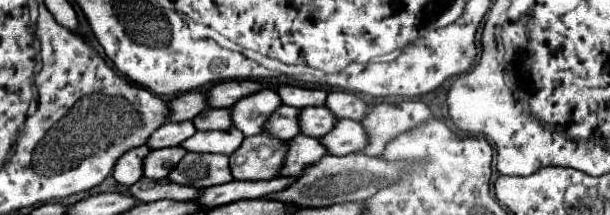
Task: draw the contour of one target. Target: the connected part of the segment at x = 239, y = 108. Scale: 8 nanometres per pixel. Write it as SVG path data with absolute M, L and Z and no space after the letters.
M265 88L259 94L249 94L231 106L231 124L233 128L241 130L245 136L255 136L263 130L265 120L281 106L279 96Z

